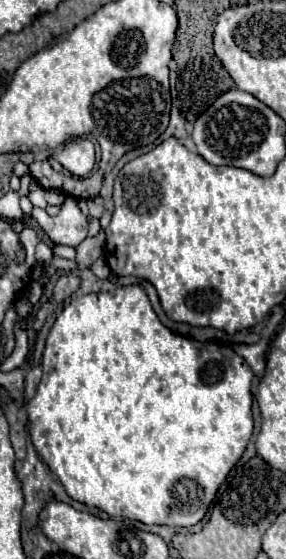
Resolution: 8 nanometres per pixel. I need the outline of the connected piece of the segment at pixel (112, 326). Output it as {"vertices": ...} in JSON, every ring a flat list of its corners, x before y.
{"vertices":[[137,284,117,286,115,290,109,290,109,292,97,292,97,294,73,298,57,314,57,320,47,336,41,366,43,366,43,378,37,386,37,394,27,404,31,442,39,452,39,456,45,460,45,464,51,468,51,472,61,480,61,484,65,486,67,494,73,500,83,502,87,506,95,506,107,512,109,516,139,520,143,524,195,526,209,510,209,504,213,502,219,486,225,482,229,470,243,456,249,444,249,438,253,434,253,412,251,412,253,372,249,364,227,346,213,344,213,342,203,342,201,346,191,338,173,334,167,326,159,322,145,290]]}

